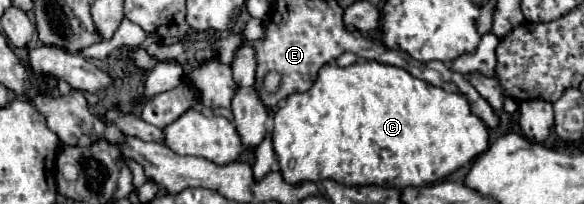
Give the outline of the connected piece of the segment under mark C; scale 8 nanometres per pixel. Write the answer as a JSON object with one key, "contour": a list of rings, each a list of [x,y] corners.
{"contour":[[[358,60],[352,66],[340,68],[340,66],[322,66],[322,70],[318,70],[318,76],[314,80],[314,86],[308,92],[300,92],[300,94],[290,94],[284,100],[284,106],[276,110],[274,114],[274,128],[272,128],[272,146],[274,152],[278,156],[278,164],[280,164],[280,172],[284,176],[284,180],[288,184],[300,184],[304,180],[310,182],[322,182],[322,180],[336,180],[340,184],[346,186],[368,186],[368,184],[376,184],[376,186],[386,186],[386,188],[406,188],[406,186],[424,186],[424,184],[432,184],[438,182],[442,178],[446,178],[448,174],[456,172],[458,168],[466,166],[470,160],[474,160],[478,154],[482,154],[488,148],[488,130],[486,124],[472,114],[466,98],[462,98],[460,94],[454,92],[446,92],[442,88],[430,86],[428,82],[422,82],[414,76],[410,76],[406,70],[398,70],[398,66],[388,66],[388,64],[380,64],[374,60]]]}

